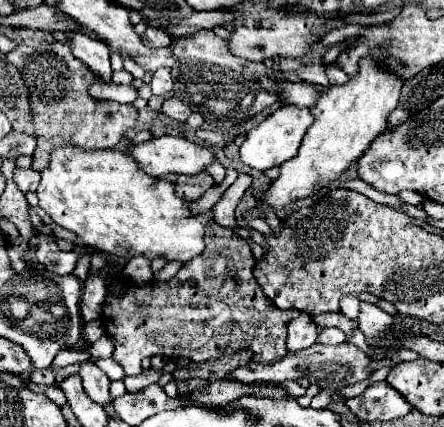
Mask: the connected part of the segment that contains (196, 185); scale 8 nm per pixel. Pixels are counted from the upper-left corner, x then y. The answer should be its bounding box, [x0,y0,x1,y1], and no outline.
[175,173,213,201]

